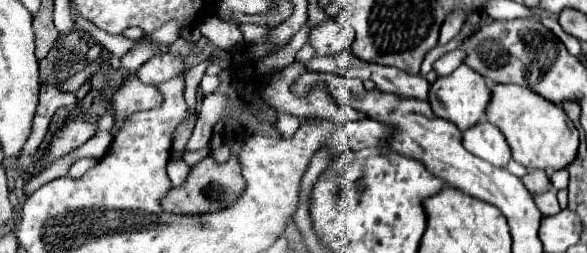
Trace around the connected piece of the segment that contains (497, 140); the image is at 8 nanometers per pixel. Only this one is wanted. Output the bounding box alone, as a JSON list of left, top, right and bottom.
[463,121,511,167]

